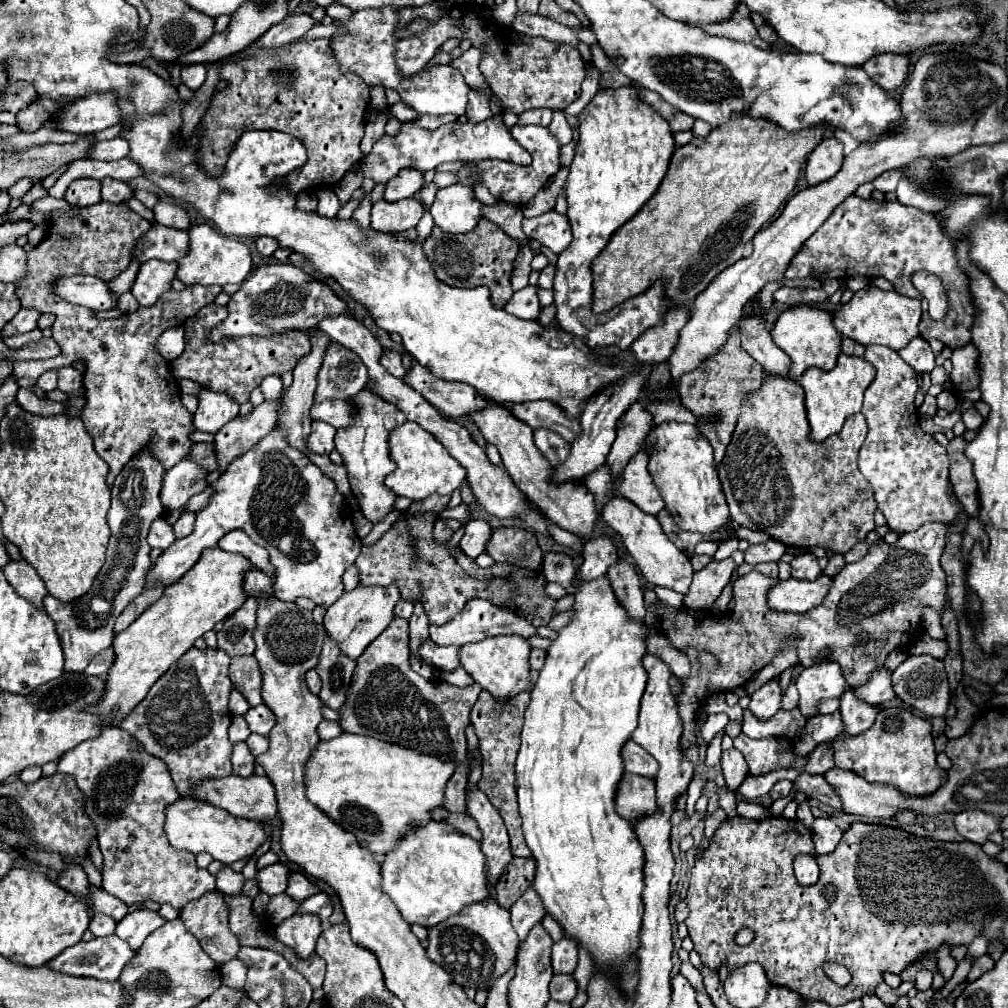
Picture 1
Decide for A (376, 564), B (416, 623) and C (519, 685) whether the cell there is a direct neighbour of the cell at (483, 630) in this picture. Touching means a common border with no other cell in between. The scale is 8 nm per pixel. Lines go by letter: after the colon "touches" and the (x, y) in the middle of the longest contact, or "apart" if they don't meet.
A: touches (464, 605)
B: touches (429, 631)
C: touches (495, 636)

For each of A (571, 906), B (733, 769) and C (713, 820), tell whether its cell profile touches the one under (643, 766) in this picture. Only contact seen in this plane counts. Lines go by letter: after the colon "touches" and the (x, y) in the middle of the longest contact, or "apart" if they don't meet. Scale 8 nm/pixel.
A: touches (621, 756)
B: apart
C: apart

